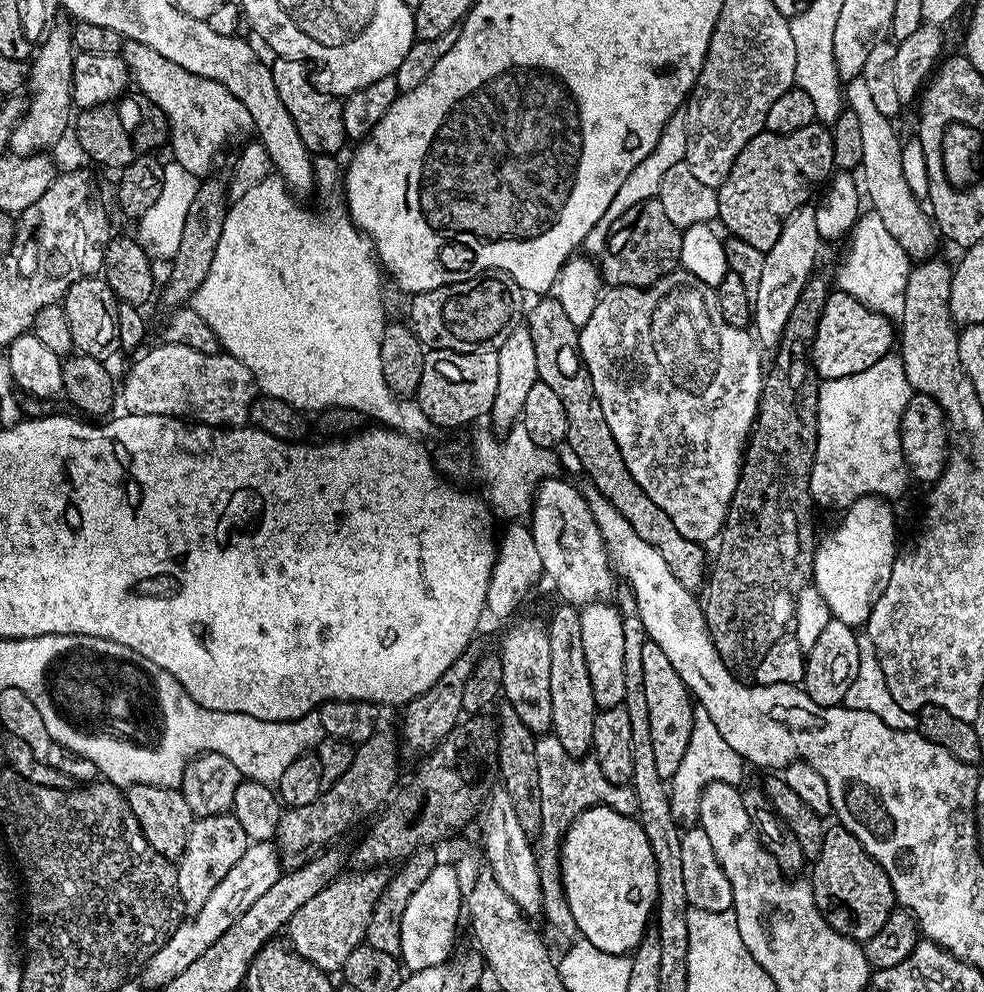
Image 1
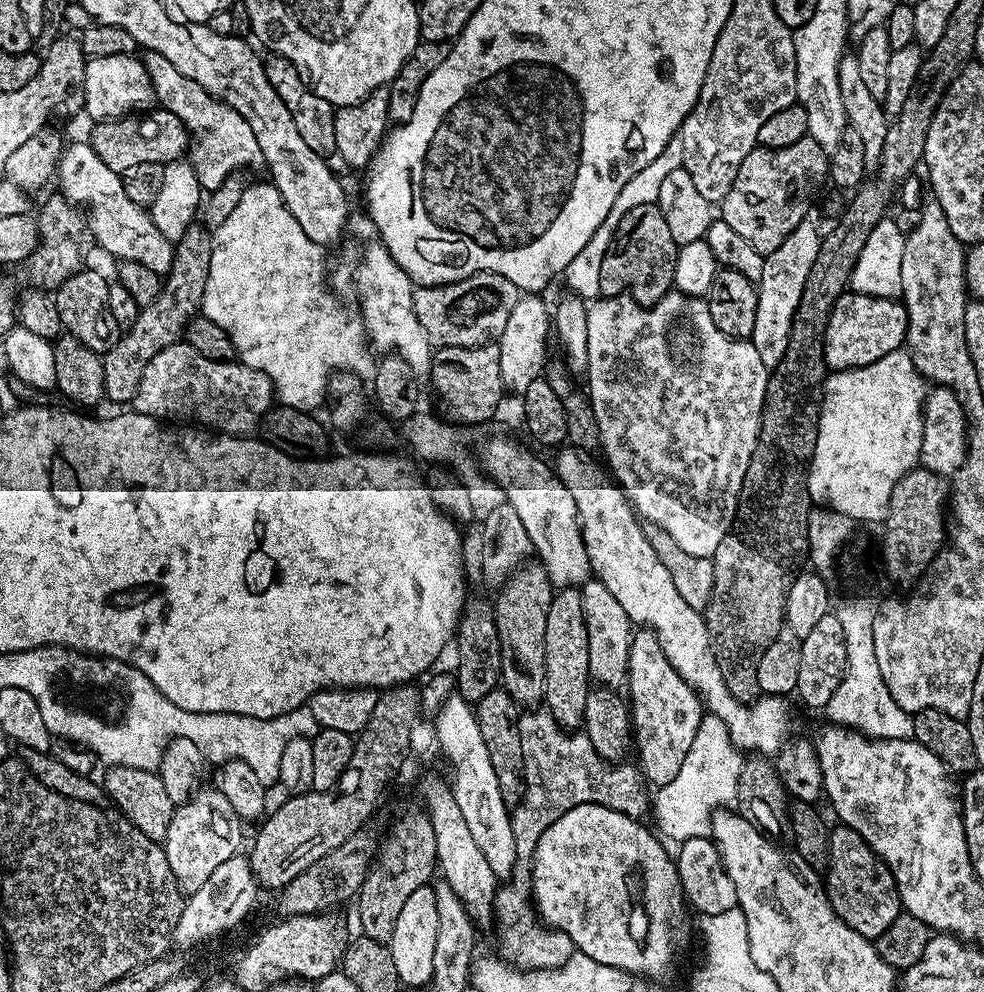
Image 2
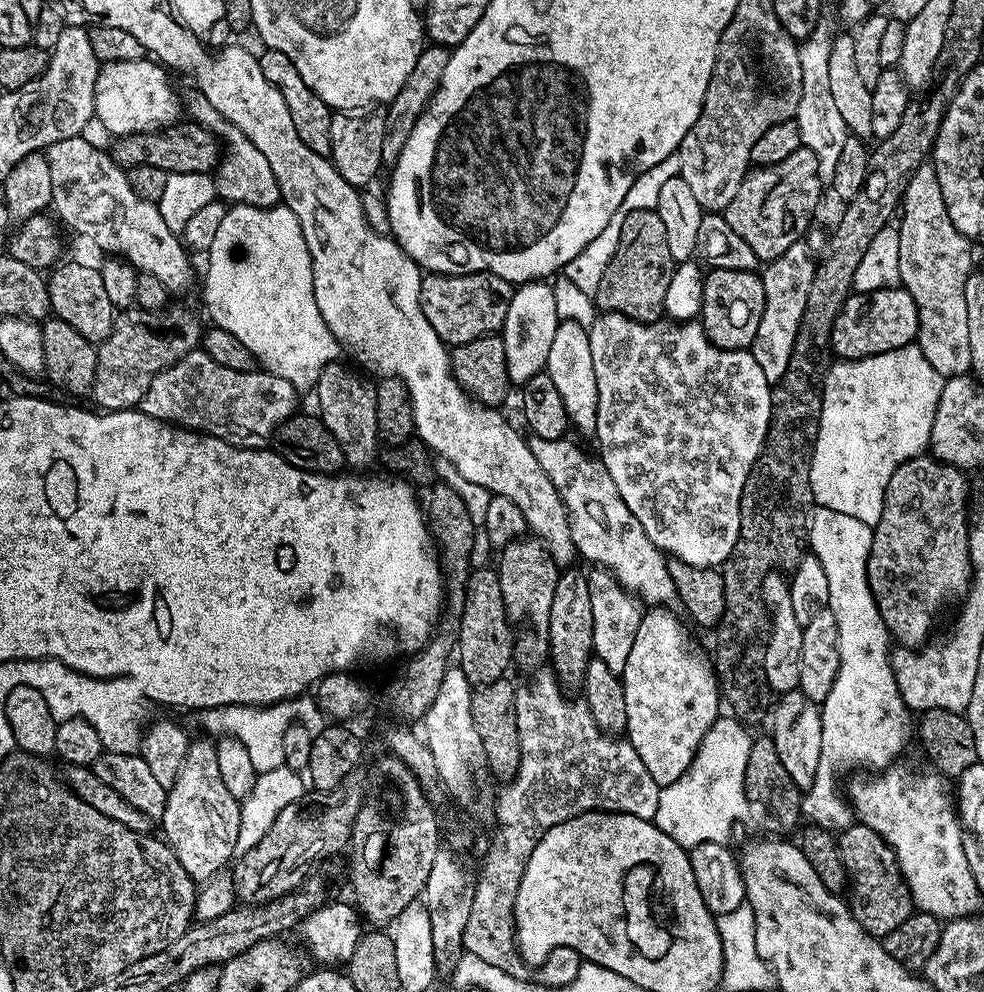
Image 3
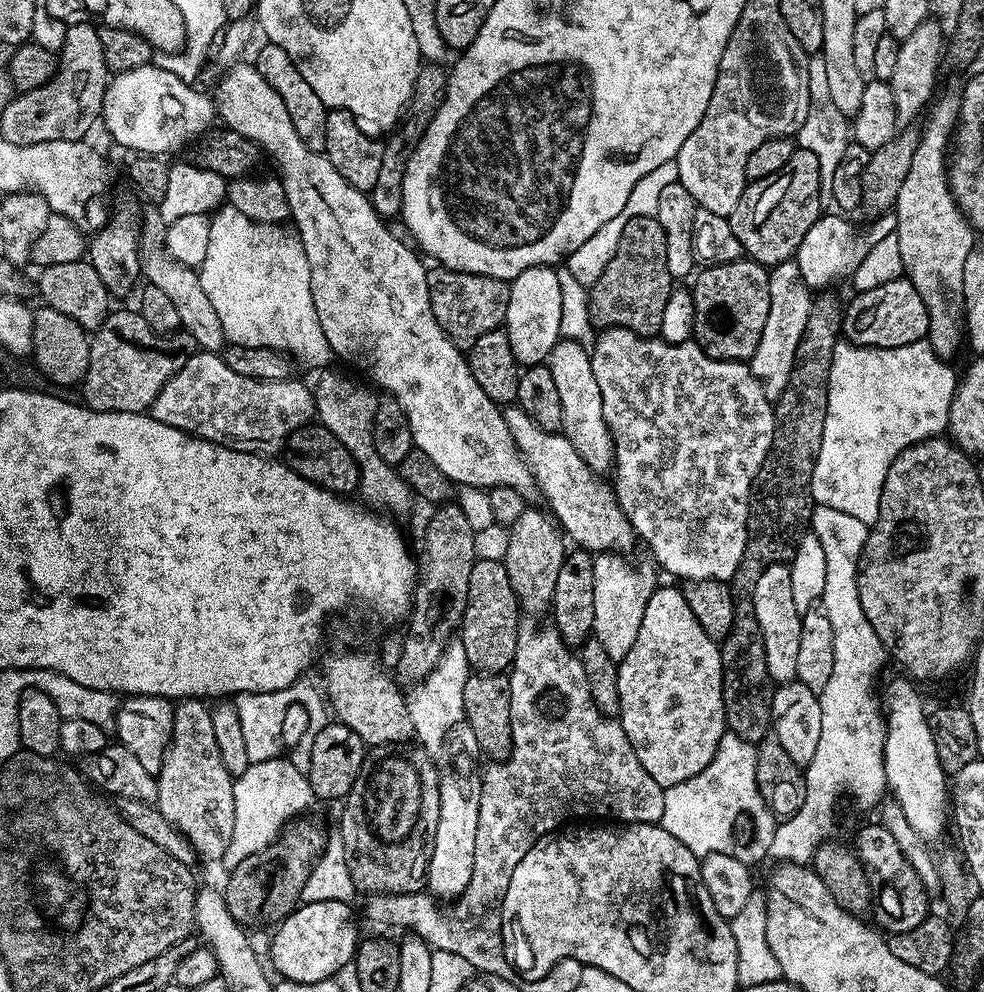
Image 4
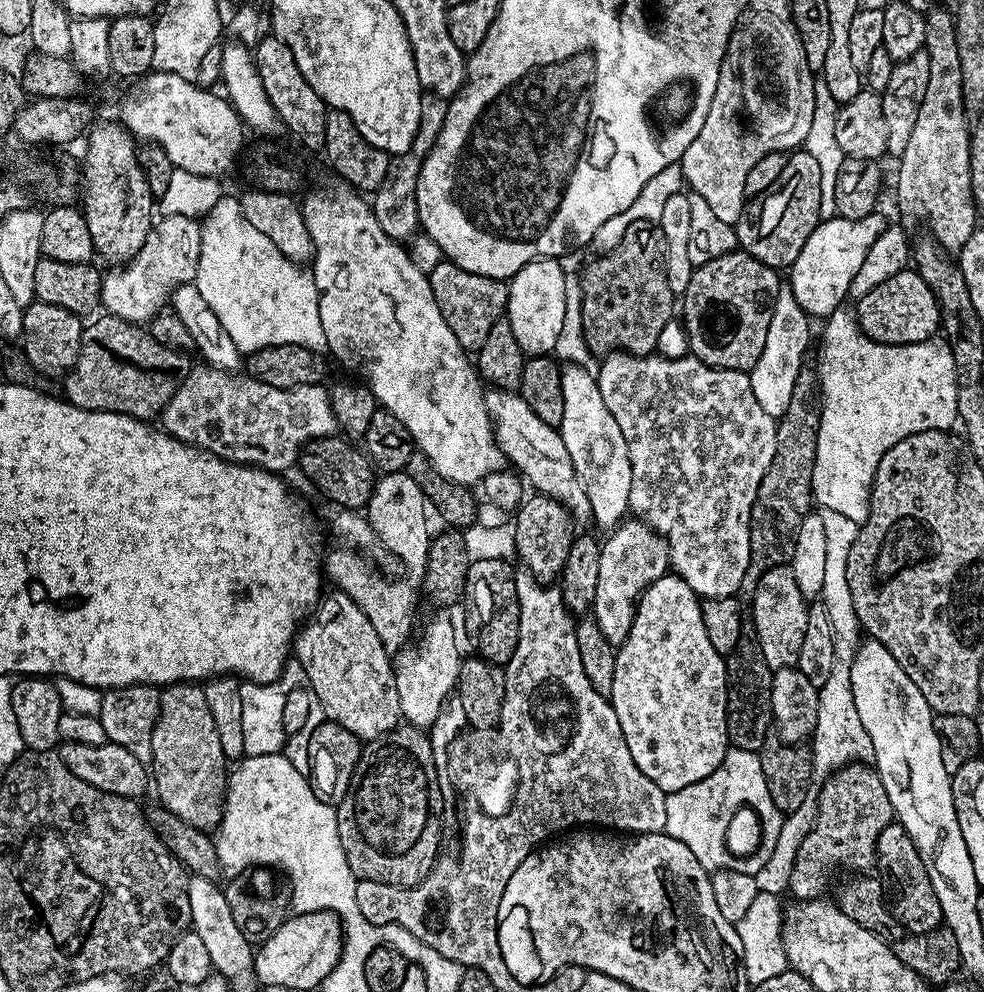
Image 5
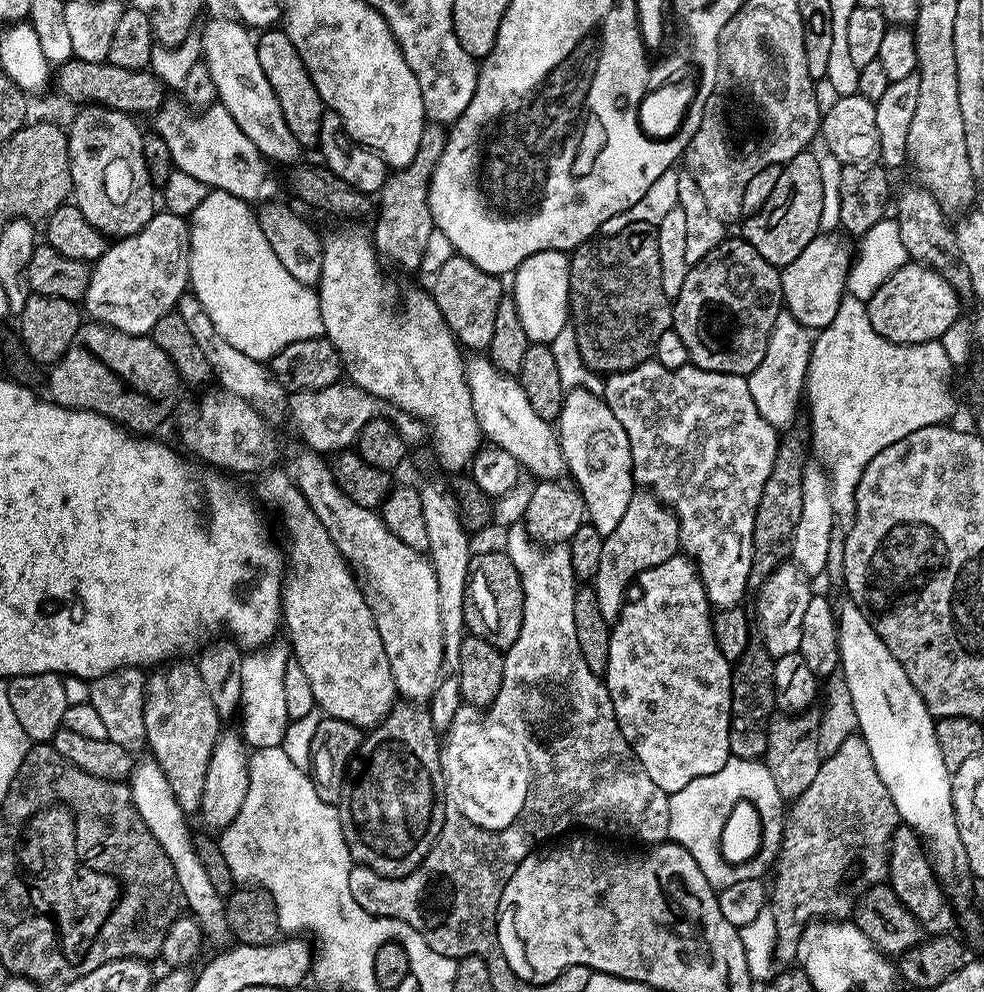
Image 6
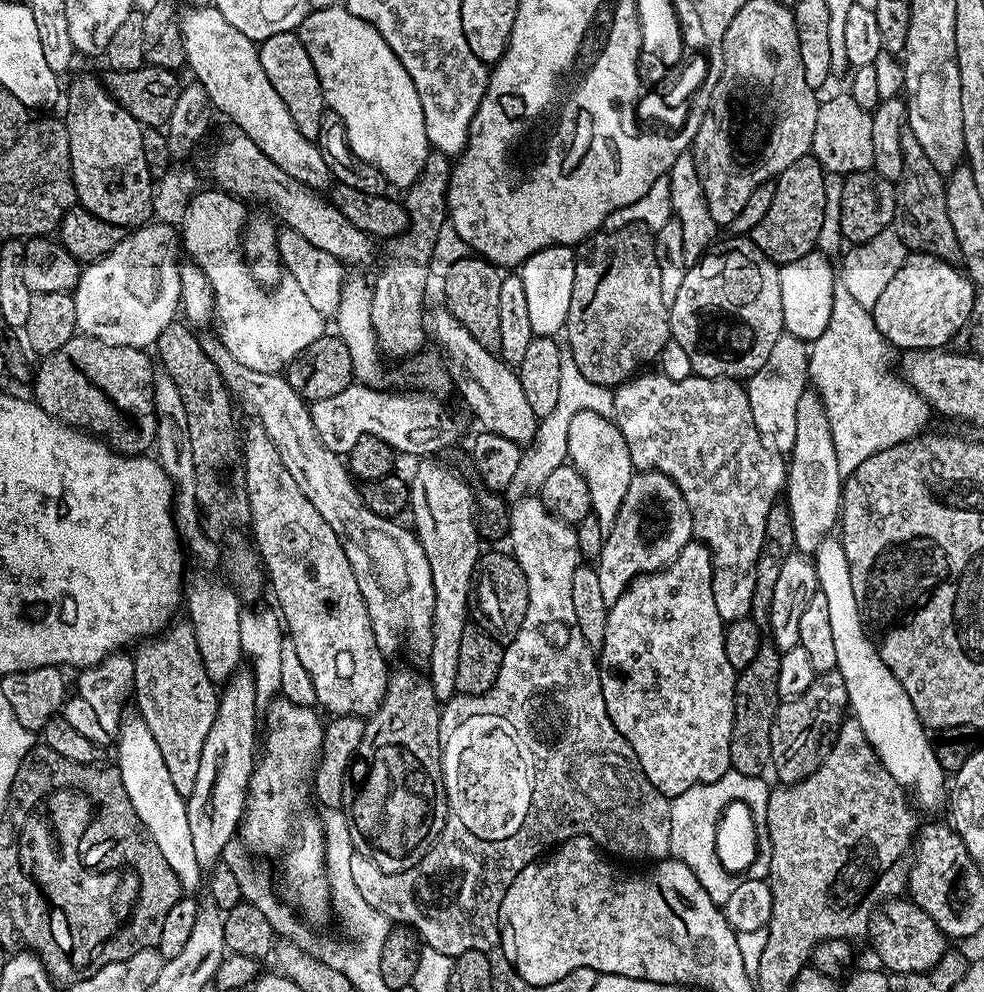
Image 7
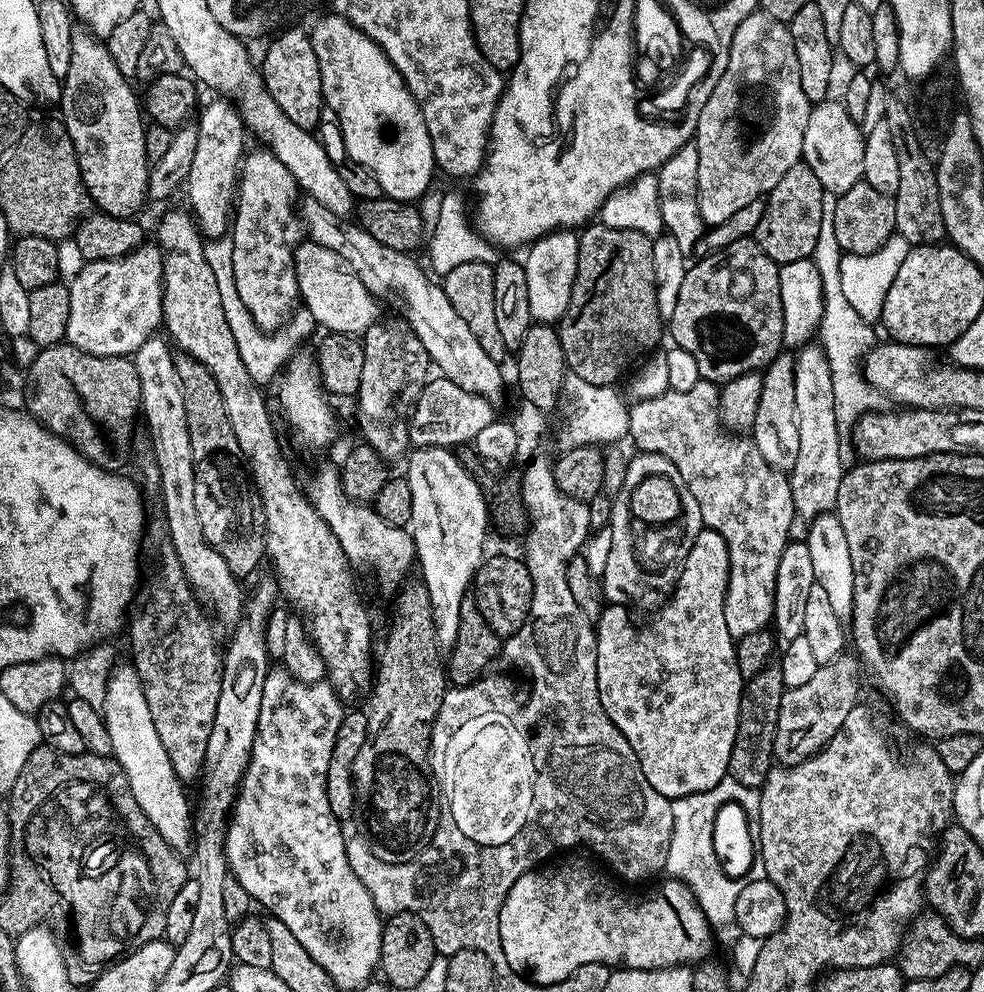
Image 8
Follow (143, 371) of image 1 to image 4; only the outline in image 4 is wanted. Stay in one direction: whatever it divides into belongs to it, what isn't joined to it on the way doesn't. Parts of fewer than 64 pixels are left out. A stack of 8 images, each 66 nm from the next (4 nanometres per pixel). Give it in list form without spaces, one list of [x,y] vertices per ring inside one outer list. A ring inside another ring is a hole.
[[[197,350],[162,386],[154,398],[150,414],[166,426],[191,432],[203,440],[231,442],[239,452],[259,452],[261,456],[279,453],[296,428],[307,425],[314,416],[313,389],[299,378],[255,380],[242,378],[225,362],[223,355]]]

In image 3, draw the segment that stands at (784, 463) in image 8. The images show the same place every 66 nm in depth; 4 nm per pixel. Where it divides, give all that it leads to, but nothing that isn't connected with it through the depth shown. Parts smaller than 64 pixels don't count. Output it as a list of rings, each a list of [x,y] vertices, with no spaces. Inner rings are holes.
[[[804,242],[790,246],[786,254],[771,261],[762,272],[764,282],[764,309],[762,322],[758,322],[758,334],[751,346],[754,362],[762,366],[768,383],[775,386],[790,366],[790,354],[794,350],[794,338],[798,338],[798,326],[802,322],[802,310],[806,310],[806,294],[816,273],[814,252]]]

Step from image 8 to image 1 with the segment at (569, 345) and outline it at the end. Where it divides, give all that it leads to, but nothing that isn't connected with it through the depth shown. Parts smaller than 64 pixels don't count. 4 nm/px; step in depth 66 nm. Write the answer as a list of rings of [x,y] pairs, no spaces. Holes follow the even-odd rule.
[[[659,198],[630,207],[613,224],[604,251],[598,256],[598,271],[608,288],[647,288],[667,272],[677,271],[682,250],[681,229],[670,222]]]

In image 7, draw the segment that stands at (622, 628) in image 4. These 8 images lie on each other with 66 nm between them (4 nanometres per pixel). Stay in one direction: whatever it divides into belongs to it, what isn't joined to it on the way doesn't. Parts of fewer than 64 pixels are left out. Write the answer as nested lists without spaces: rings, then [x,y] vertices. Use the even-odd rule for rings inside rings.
[[[651,470],[637,471],[630,482],[626,498],[623,499],[622,506],[617,511],[617,520],[613,522],[610,536],[611,547],[606,546],[600,551],[600,559],[595,565],[598,570],[598,579],[604,587],[602,598],[606,598],[608,605],[615,602],[618,595],[617,589],[627,585],[631,577],[643,576],[645,572],[654,572],[663,568],[687,544],[693,543],[690,506],[686,506],[682,490],[678,490],[678,486],[670,477]],[[648,504],[664,504],[664,533],[657,538],[656,545],[644,544],[643,540],[644,527],[648,524],[647,518],[644,517],[648,512]]]

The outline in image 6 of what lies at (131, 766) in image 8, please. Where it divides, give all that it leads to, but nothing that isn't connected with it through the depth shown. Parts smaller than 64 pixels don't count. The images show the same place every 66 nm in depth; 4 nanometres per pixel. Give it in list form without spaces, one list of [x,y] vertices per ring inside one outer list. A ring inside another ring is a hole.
[[[151,758],[145,760],[137,759],[132,766],[130,777],[130,787],[132,789],[132,801],[150,834],[162,846],[166,858],[170,858],[170,866],[174,866],[174,874],[178,878],[180,895],[187,911],[200,924],[200,930],[208,940],[224,946],[229,943],[230,933],[228,931],[228,919],[224,913],[226,907],[225,897],[218,894],[210,883],[210,875],[205,866],[199,860],[194,845],[194,837],[188,833],[186,813],[178,806],[174,798],[174,792],[170,790],[170,782],[166,782],[166,774],[158,766],[158,762]]]

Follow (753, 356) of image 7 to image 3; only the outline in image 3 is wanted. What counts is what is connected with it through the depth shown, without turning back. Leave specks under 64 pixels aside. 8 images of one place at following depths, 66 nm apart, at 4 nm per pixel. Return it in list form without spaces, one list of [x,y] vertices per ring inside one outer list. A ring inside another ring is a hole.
[[[712,268],[711,271],[704,276],[704,289],[702,290],[702,304],[700,315],[698,317],[699,323],[704,326],[704,333],[708,335],[708,341],[714,346],[725,348],[726,350],[738,350],[743,348],[745,350],[751,349],[754,338],[758,334],[758,322],[762,322],[762,310],[764,309],[764,282],[763,279],[756,272],[747,272],[746,270],[726,270],[725,268]]]

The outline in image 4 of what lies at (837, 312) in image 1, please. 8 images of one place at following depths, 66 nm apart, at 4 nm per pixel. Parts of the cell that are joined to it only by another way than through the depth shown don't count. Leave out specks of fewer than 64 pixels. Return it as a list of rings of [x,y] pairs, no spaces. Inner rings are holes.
[[[906,278],[882,282],[874,290],[856,292],[842,312],[842,336],[852,344],[867,348],[906,346],[925,339],[928,334],[928,311],[922,294]]]

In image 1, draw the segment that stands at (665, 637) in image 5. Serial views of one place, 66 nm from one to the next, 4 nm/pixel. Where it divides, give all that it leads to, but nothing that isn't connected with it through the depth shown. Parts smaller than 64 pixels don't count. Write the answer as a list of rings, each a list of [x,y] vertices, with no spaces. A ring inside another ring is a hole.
[[[645,642],[642,646],[642,682],[646,710],[652,708],[650,742],[654,742],[654,762],[658,765],[658,774],[668,782],[678,770],[690,740],[694,701],[678,678],[674,666],[670,666],[670,658],[666,658],[659,646],[651,642]]]

